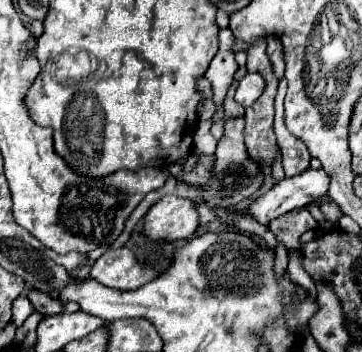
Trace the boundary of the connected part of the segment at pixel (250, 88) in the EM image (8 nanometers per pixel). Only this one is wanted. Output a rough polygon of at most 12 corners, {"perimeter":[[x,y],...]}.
{"perimeter":[[247,73],[237,87],[235,101],[251,107],[263,93],[265,81]]}

